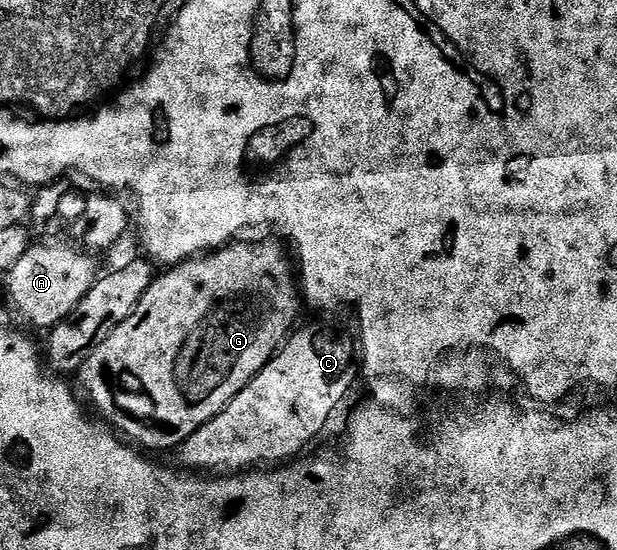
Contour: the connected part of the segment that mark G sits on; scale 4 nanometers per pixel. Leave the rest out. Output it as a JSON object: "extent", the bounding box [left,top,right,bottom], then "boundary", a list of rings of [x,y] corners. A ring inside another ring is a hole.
{"extent":[77,239,301,450],"boundary":[[[239,239],[234,243],[228,243],[221,249],[208,251],[198,257],[191,258],[190,261],[183,262],[181,265],[160,272],[152,281],[149,291],[145,291],[145,295],[141,295],[141,303],[137,303],[137,307],[129,315],[129,319],[122,321],[91,352],[89,359],[85,359],[85,363],[79,368],[77,380],[83,384],[88,399],[95,404],[96,410],[94,409],[94,412],[104,422],[110,423],[120,434],[126,435],[136,446],[142,447],[144,450],[171,448],[174,450],[183,441],[189,439],[203,424],[209,423],[271,362],[272,357],[279,352],[279,346],[291,336],[296,328],[297,322],[295,320],[299,317],[299,301],[301,305],[301,281],[297,276],[297,269],[292,258],[290,256],[287,256],[288,258],[279,257],[280,242],[278,240],[275,240],[276,242],[243,240]]]}

